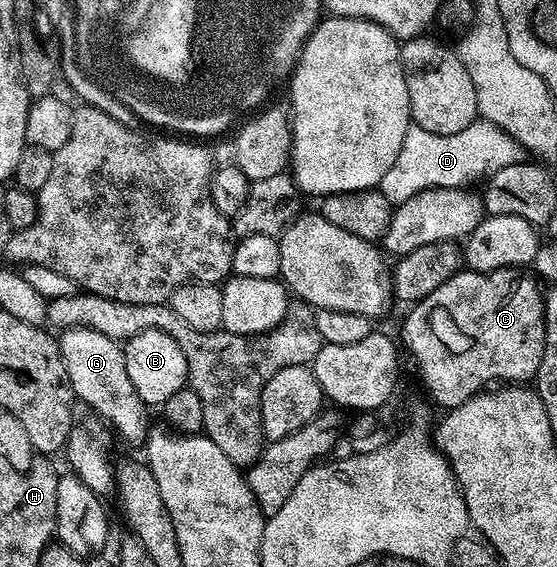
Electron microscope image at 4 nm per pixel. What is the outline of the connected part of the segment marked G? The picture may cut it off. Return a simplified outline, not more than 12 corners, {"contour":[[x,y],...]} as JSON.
{"contour":[[68,328],[59,353],[77,394],[146,445],[149,405],[133,390],[120,341]]}

